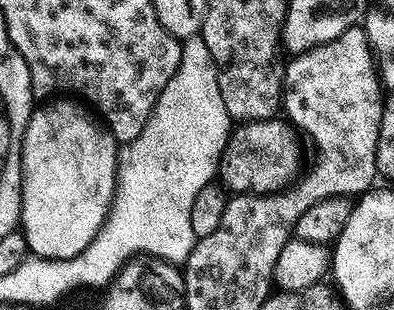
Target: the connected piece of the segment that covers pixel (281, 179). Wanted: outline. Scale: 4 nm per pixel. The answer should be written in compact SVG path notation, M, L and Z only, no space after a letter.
M283 117L236 126L219 160L218 178L231 193L270 195L292 186L301 175L299 137L300 132Z

